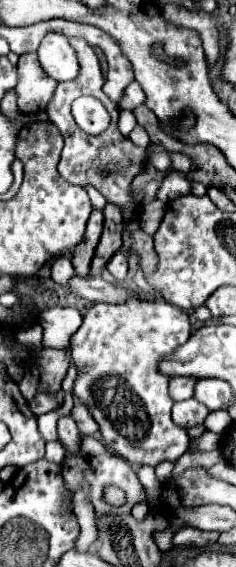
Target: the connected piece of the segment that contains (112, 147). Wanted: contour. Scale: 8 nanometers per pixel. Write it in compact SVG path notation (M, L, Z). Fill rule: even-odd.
M69 37L69 41L71 41L71 47L75 49L77 57L79 57L79 65L81 65L83 71L81 71L81 75L75 81L71 81L71 83L59 83L57 89L55 89L55 95L53 95L51 103L47 105L49 119L59 127L59 131L65 137L65 147L63 147L61 161L59 161L59 173L71 185L79 185L79 187L93 185L109 203L115 203L117 207L121 207L121 213L123 213L123 251L127 255L133 251L139 257L139 267L141 267L143 275L151 275L155 271L155 265L157 265L153 237L147 235L141 229L129 229L129 221L135 215L139 215L139 209L141 209L141 205L135 201L135 197L131 193L131 183L133 183L133 179L145 167L147 149L133 145L133 141L129 137L123 137L119 133L119 127L117 127L119 109L103 93L105 77L103 77L103 71L101 71L101 65L99 65L99 57L97 57L95 49L85 39L81 39L81 37ZM81 95L91 95L91 97L99 99L105 105L105 109L111 113L111 125L101 135L89 135L83 129L79 129L79 125L75 123L75 119L71 115L71 103L77 97L81 97Z

